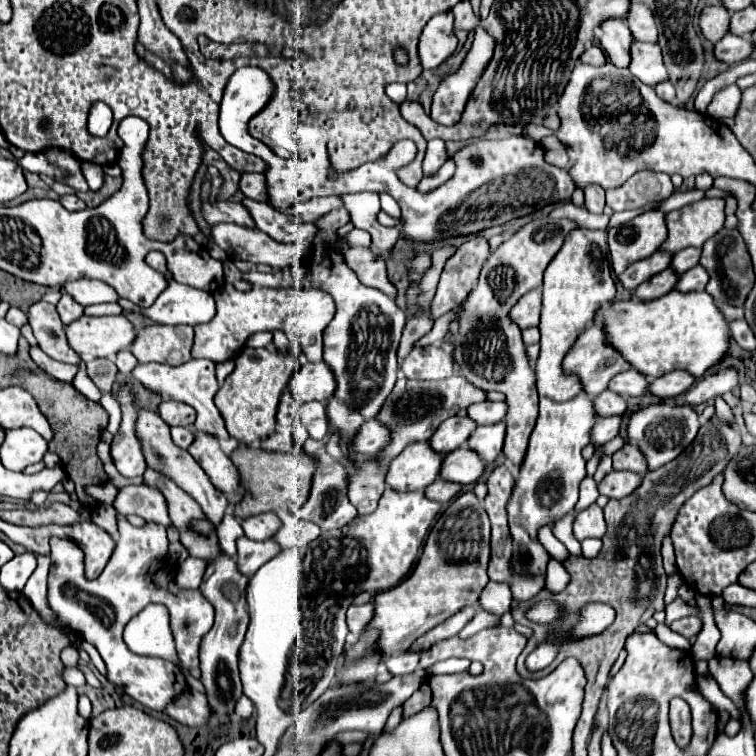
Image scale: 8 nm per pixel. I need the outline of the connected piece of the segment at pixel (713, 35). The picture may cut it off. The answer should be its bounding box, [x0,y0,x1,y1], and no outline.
[701,5,731,43]

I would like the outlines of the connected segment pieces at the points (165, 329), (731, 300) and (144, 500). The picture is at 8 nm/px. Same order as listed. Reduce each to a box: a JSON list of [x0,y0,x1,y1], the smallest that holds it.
[[131,325,193,365],[701,229,753,307],[115,483,171,527]]

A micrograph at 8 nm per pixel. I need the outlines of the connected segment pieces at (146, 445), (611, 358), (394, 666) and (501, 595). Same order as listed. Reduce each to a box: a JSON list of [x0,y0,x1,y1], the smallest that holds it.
[[137,409,227,523],[563,323,631,397],[385,651,419,675],[479,581,511,617]]

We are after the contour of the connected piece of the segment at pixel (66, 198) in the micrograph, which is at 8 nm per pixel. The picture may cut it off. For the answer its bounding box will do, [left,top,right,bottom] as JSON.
[61,195,85,211]

